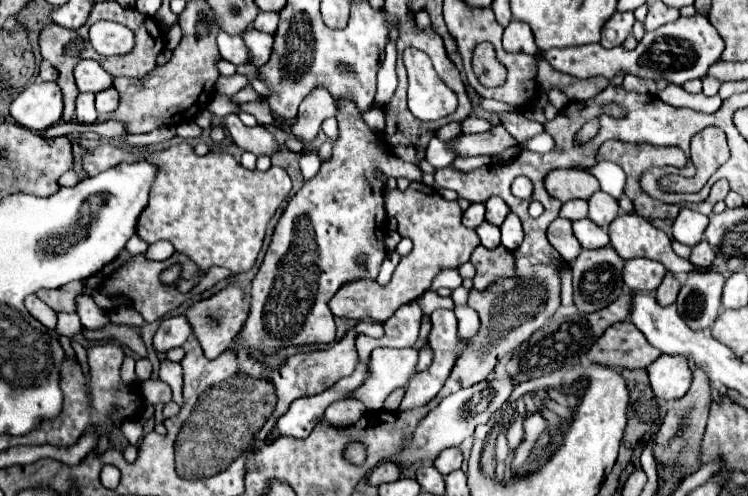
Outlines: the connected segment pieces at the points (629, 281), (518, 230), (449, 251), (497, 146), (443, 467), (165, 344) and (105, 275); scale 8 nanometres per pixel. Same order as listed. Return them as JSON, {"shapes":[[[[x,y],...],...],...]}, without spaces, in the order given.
{"shapes":[[[[631,258],[623,268],[623,282],[637,292],[653,292],[665,276],[665,268],[659,262],[647,258]]],[[[511,212],[503,226],[501,226],[501,244],[507,248],[507,250],[515,250],[523,240],[523,228],[521,228],[521,220]]],[[[411,182],[407,190],[387,190],[385,210],[397,220],[397,232],[402,237],[413,240],[413,248],[405,258],[401,258],[391,282],[385,288],[373,280],[357,280],[353,284],[345,284],[345,288],[341,288],[329,302],[329,308],[335,316],[385,322],[399,306],[409,304],[417,300],[423,292],[427,292],[433,278],[443,268],[465,264],[471,252],[479,246],[477,232],[461,224],[461,206],[457,202],[441,198],[435,188],[425,186],[423,182]]],[[[499,124],[483,134],[469,134],[469,136],[459,134],[457,138],[451,140],[451,146],[455,146],[461,156],[477,156],[477,154],[495,156],[511,146],[517,146],[517,140]]],[[[447,448],[445,452],[441,452],[441,456],[433,462],[433,466],[443,474],[451,474],[453,470],[459,470],[461,468],[461,462],[463,462],[463,454],[459,448]]],[[[171,316],[171,318],[165,318],[153,338],[153,346],[155,350],[161,354],[161,352],[167,352],[171,348],[177,348],[177,346],[183,346],[183,342],[189,338],[189,334],[193,332],[191,324],[187,322],[185,316]]],[[[123,250],[117,256],[117,260],[113,260],[113,264],[107,264],[95,276],[91,276],[87,280],[79,280],[79,282],[69,282],[65,286],[57,288],[57,290],[39,290],[37,296],[47,306],[51,306],[55,312],[75,312],[75,294],[83,292],[83,294],[93,296],[97,306],[99,308],[103,306],[103,310],[115,310],[115,306],[133,306],[145,318],[145,322],[155,322],[155,320],[163,318],[165,314],[169,314],[171,310],[175,310],[179,304],[183,304],[189,298],[193,298],[195,294],[201,294],[201,292],[213,288],[217,282],[233,276],[233,272],[229,272],[227,268],[211,268],[207,272],[207,276],[189,294],[181,294],[173,284],[163,284],[161,278],[159,278],[161,272],[171,268],[173,264],[179,264],[183,268],[183,256],[181,254],[173,254],[165,262],[153,262],[153,260],[147,260],[143,254],[131,256],[129,252]]]]}

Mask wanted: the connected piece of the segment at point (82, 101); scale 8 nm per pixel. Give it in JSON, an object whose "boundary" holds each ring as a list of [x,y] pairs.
{"boundary":[[[79,94],[77,96],[77,122],[83,122],[83,124],[97,122],[95,94]]]}

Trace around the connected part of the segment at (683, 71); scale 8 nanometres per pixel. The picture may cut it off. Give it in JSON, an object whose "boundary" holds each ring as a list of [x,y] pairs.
{"boundary":[[[695,14],[691,18],[679,18],[671,24],[663,24],[661,28],[653,32],[645,32],[643,40],[637,44],[635,50],[623,50],[623,46],[617,48],[599,48],[599,44],[587,44],[587,46],[571,46],[571,48],[551,48],[543,52],[543,60],[551,64],[557,72],[575,76],[575,78],[590,78],[593,76],[615,76],[617,72],[633,74],[639,78],[649,78],[655,82],[667,82],[667,84],[685,84],[693,78],[703,78],[711,64],[715,64],[725,50],[723,38],[715,30],[715,26],[701,14]]]}

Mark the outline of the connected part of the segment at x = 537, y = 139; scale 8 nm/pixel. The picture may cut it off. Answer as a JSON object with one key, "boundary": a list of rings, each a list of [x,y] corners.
{"boundary":[[[545,132],[519,144],[519,152],[551,152],[551,150],[553,150],[553,138]]]}

